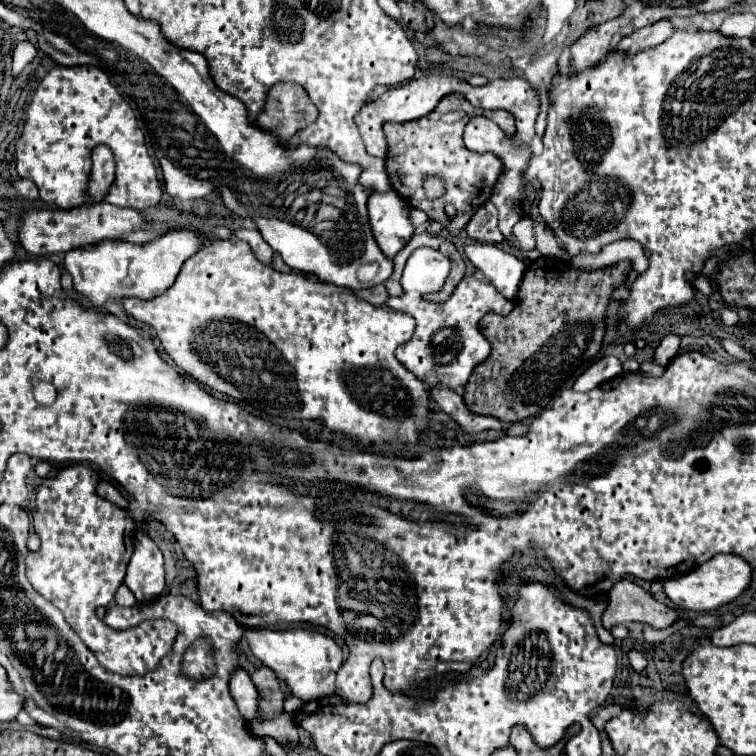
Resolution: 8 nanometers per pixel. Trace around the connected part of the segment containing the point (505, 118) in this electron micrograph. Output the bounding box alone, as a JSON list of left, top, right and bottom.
[488,110,516,136]

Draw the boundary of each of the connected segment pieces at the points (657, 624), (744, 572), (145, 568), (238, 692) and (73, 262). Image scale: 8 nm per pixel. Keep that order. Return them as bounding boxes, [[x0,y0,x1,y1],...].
[[602,578,678,630],[662,554,752,612],[124,534,164,604],[230,668,260,722],[64,230,204,306]]

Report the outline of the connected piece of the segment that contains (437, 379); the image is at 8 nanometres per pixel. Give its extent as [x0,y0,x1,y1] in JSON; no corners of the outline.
[388,276,514,390]

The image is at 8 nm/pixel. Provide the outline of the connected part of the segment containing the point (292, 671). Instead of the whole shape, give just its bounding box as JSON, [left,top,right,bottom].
[244,628,342,702]

